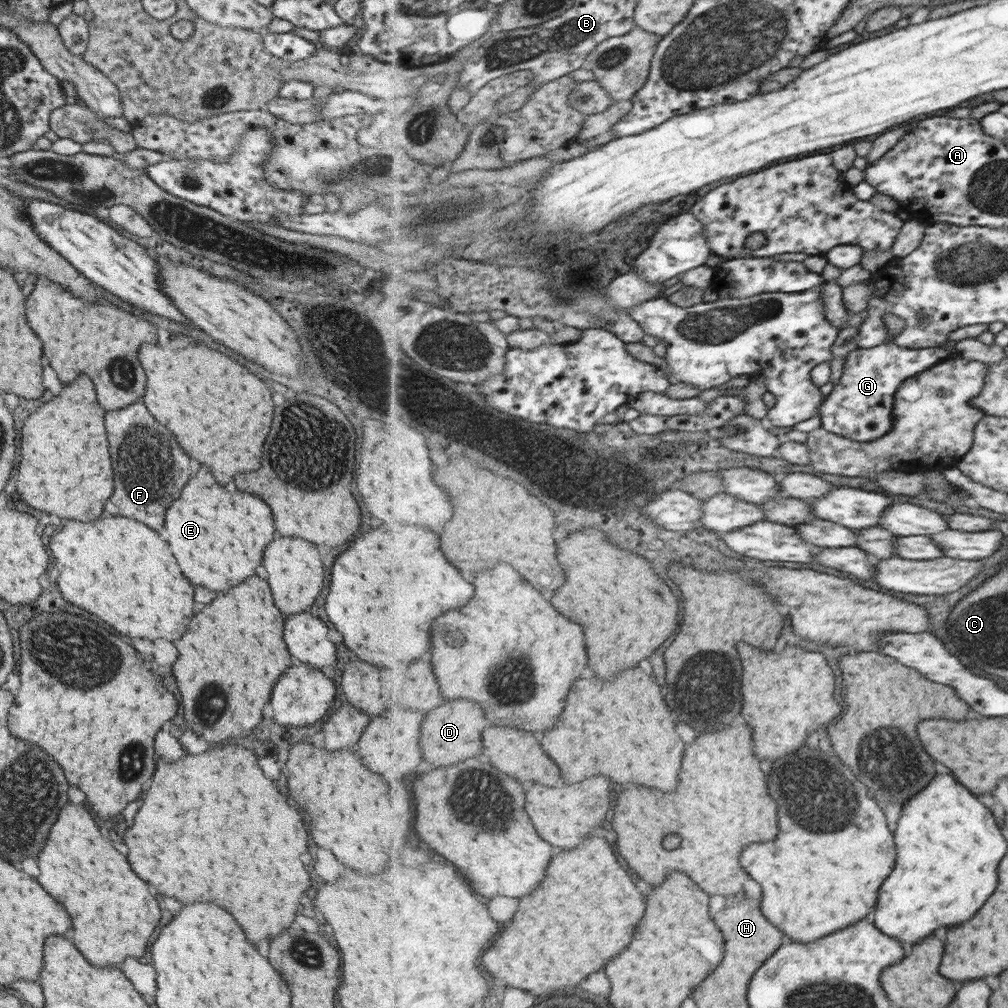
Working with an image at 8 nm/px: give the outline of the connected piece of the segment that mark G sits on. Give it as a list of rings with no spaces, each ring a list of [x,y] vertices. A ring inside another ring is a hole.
[[[885,314],[883,322],[889,328],[889,340],[875,348],[858,347],[852,350],[846,357],[842,377],[821,405],[822,427],[829,432],[859,442],[883,438],[894,425],[894,407],[900,386],[907,379],[925,373],[934,364],[956,354],[945,350],[945,347],[917,350],[899,347],[892,341],[897,339],[904,329],[904,320],[895,314]]]

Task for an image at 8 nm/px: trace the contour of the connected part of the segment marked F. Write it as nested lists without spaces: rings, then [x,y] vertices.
[[[135,402],[125,410],[105,412],[103,426],[107,432],[113,471],[113,492],[105,501],[104,509],[111,516],[141,516],[135,520],[155,532],[161,530],[163,512],[169,508],[169,502],[179,498],[181,488],[191,478],[189,458],[185,458],[169,430],[155,422],[141,402]]]

